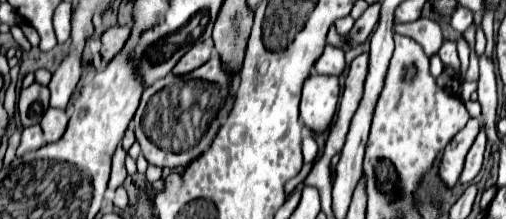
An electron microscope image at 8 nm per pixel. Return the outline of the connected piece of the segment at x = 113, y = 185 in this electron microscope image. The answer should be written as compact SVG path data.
M118 147L116 153L114 153L114 159L112 159L112 175L110 175L110 183L108 183L110 191L116 191L124 183L124 179L126 179L124 157L126 157L126 153L122 151L122 147Z

